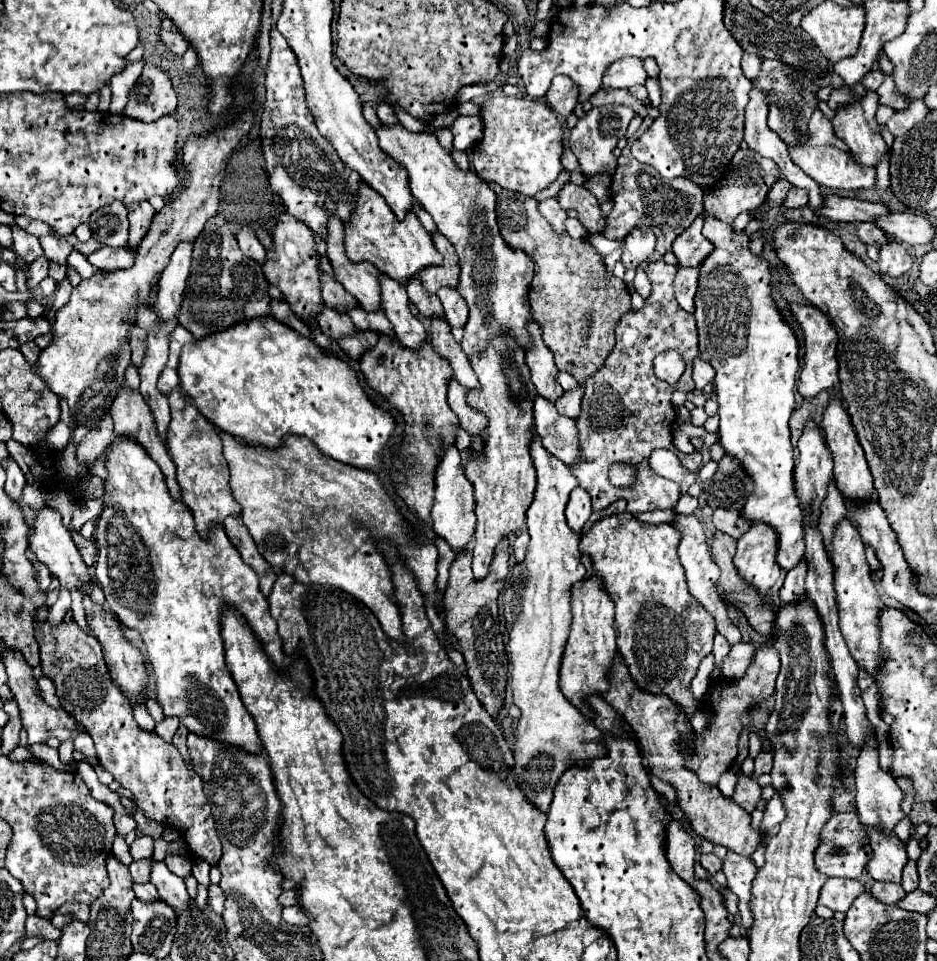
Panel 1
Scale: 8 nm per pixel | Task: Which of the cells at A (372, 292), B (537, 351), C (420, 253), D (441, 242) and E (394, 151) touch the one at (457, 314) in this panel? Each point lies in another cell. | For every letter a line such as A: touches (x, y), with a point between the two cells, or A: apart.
A: apart
B: apart
C: apart
D: touches (446, 285)
E: touches (465, 304)

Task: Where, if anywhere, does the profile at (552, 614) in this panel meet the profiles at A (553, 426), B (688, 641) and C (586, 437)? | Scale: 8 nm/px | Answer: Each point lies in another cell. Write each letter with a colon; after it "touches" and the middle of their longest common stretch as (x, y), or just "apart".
A: touches (550, 452)
B: touches (578, 546)
C: touches (573, 475)

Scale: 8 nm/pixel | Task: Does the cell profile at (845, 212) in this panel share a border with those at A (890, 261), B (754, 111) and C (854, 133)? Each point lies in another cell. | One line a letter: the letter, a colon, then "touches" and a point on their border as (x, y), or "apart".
A: apart
B: touches (822, 204)
C: apart

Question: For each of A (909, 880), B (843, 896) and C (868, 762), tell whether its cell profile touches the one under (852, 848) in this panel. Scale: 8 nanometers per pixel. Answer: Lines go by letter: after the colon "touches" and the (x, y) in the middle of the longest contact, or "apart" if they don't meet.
A: apart
B: touches (843, 877)
C: touches (858, 818)

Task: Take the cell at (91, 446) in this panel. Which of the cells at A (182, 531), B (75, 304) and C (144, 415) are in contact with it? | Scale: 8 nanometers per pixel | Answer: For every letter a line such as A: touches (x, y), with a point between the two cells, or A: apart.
A: touches (111, 442)
B: touches (100, 420)
C: touches (113, 424)

